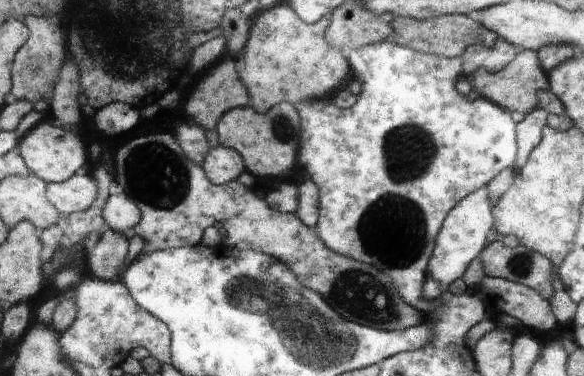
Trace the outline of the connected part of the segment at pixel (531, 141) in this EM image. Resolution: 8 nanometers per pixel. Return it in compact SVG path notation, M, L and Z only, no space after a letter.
M538 106L518 122L518 143L522 145L522 151L518 153L520 161L526 161L528 153L540 143L542 129L547 124L548 116L548 111Z

